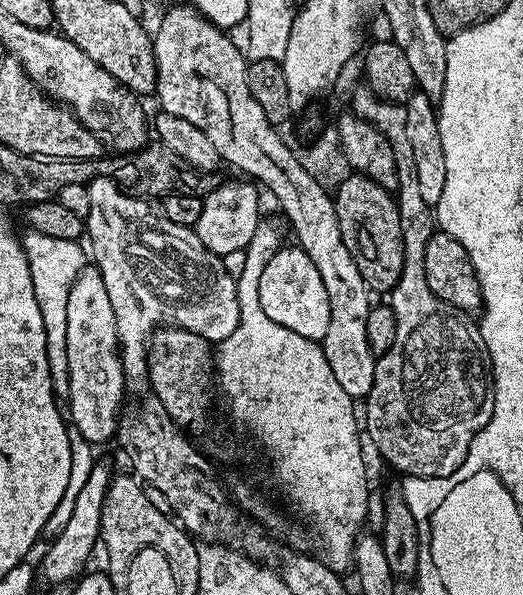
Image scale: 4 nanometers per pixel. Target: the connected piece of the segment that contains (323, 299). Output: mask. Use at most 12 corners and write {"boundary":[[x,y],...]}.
{"boundary":[[281,246],[262,270],[262,310],[323,342],[330,298],[307,254]]}

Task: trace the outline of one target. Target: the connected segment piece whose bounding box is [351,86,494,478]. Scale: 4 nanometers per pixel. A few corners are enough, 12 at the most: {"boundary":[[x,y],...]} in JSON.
{"boundary":[[361,86],[356,115],[394,146],[404,265],[394,346],[362,404],[404,476],[464,465],[494,414],[484,339],[426,282],[404,104]]}

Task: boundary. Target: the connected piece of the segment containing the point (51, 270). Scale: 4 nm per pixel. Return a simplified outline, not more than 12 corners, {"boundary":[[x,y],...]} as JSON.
{"boundary":[[22,236],[46,326],[52,391],[68,394],[66,308],[86,267],[77,241]]}

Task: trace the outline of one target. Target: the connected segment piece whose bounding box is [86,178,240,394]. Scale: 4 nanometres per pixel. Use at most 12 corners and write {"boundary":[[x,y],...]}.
{"boundary":[[110,178],[86,240],[114,306],[129,393],[161,326],[209,342],[237,277],[193,229]]}

